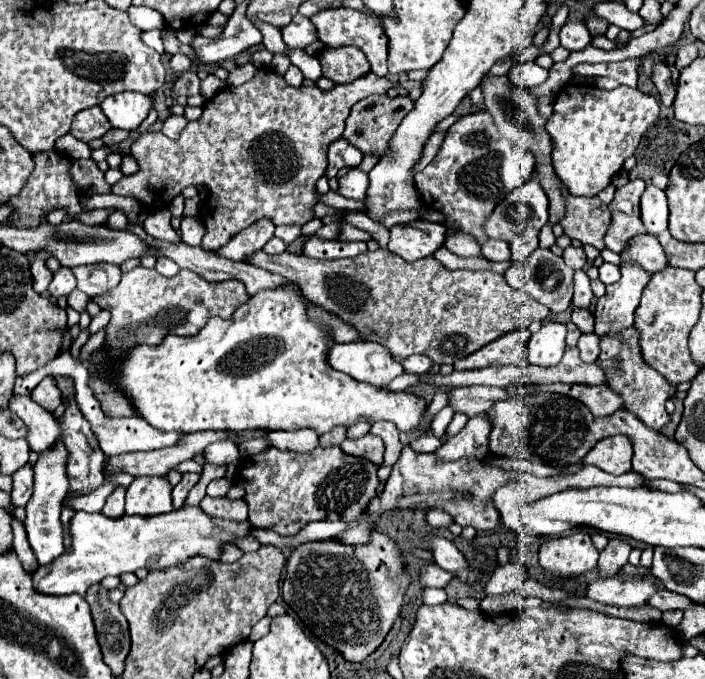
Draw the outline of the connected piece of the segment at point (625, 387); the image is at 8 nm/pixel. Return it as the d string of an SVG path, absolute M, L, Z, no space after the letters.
M628 328L620 334L610 334L602 338L600 342L600 358L596 364L604 368L604 374L608 376L608 388L620 394L624 400L624 408L628 412L634 412L648 428L662 432L662 428L670 422L670 414L666 412L666 400L670 398L670 386L666 380L660 380L660 374L656 370L644 370L644 360L638 346L638 332L634 328Z

